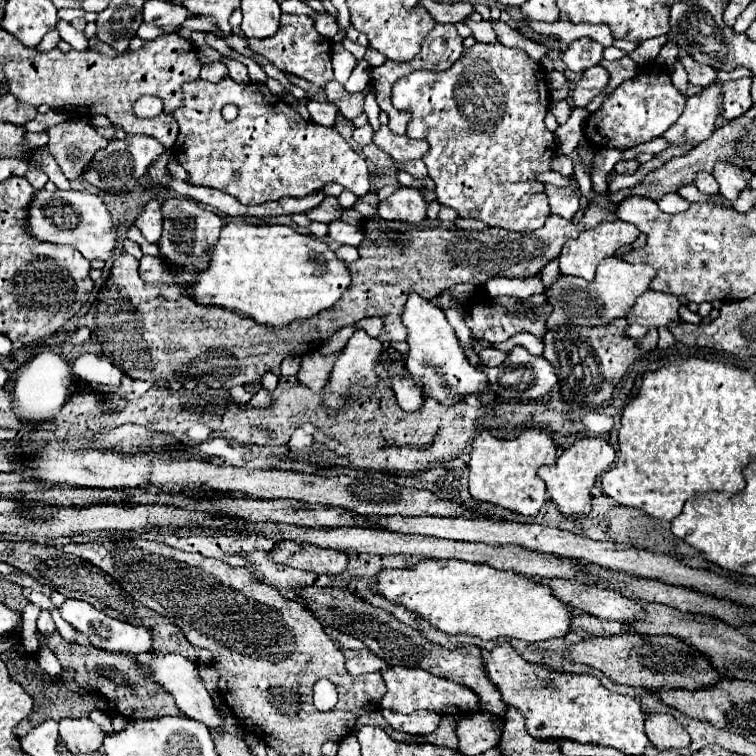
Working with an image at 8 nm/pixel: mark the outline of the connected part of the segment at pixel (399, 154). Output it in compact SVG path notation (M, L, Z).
M381 126L379 132L375 132L373 142L387 154L395 164L403 164L409 160L421 160L429 152L427 140L413 140L409 136L397 136L387 126Z

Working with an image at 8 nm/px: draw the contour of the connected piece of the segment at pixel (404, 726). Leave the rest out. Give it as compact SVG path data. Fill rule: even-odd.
M381 710L383 718L393 730L407 734L431 734L439 724L439 714L435 712L413 712L413 714L397 714L391 710Z

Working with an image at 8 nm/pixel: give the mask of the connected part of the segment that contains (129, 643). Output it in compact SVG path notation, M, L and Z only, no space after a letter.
M65 600L59 608L61 612L61 618L65 622L69 622L77 632L85 634L89 638L89 644L93 648L99 648L99 650L107 650L107 652L115 652L115 654L139 654L139 652L149 652L151 650L151 632L147 628L141 628L141 626L131 626L127 622L121 622L121 620L115 620L115 618L109 618L105 616L101 610L95 610L91 604L83 602L83 600Z

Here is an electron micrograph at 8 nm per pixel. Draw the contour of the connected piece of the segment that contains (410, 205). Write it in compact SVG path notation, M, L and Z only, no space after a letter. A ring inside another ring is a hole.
M399 188L387 200L377 206L383 220L401 220L409 224L421 224L427 220L427 202L415 188Z

